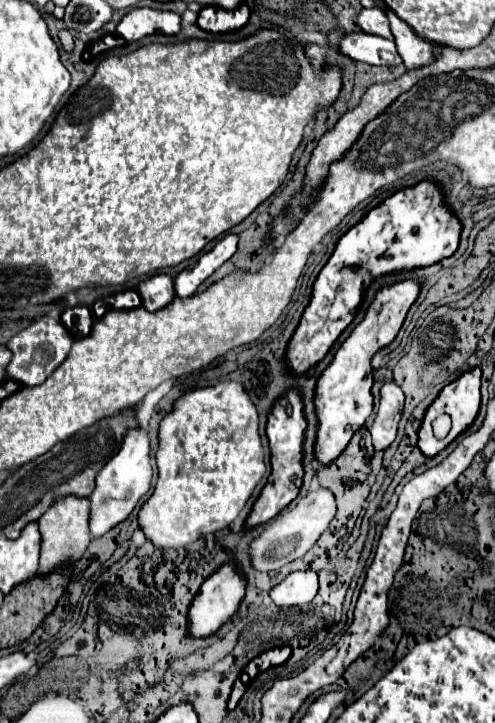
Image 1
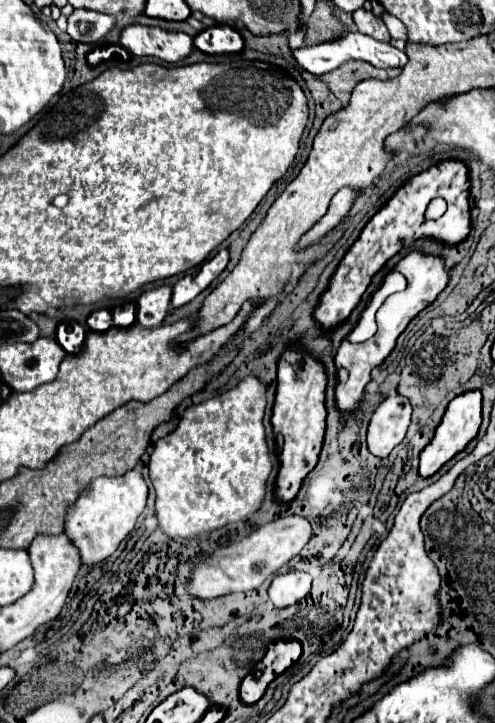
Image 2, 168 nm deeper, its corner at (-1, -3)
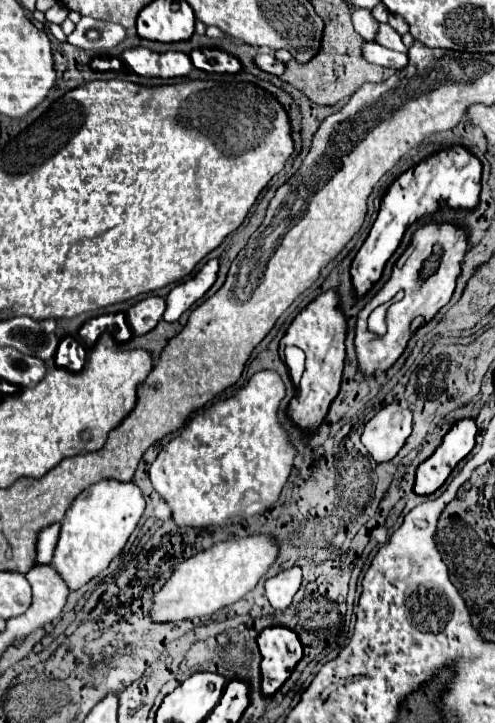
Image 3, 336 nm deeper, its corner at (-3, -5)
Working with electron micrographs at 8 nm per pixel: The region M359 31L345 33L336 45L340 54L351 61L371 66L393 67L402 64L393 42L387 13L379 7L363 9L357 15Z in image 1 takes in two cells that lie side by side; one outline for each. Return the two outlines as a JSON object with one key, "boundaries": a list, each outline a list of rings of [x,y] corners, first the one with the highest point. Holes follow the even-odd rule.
{"boundaries":[[[[379,7],[361,10],[361,12],[357,15],[357,24],[359,26],[359,31],[380,36],[381,38],[386,38],[387,40],[393,40],[387,13]]],[[[364,31],[345,33],[343,37],[338,38],[336,45],[340,54],[357,63],[393,67],[403,62],[393,40]]]]}

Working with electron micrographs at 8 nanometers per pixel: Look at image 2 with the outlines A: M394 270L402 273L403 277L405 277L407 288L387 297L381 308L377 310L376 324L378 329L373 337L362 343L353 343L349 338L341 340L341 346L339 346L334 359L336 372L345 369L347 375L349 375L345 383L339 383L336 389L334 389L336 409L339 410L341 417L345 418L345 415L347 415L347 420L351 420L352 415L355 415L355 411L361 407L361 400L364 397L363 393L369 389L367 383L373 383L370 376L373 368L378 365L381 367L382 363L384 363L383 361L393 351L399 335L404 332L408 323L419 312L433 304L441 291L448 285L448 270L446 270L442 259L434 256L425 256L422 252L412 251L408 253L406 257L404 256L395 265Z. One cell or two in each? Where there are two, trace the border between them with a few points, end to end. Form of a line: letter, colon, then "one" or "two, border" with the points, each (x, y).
A: one

